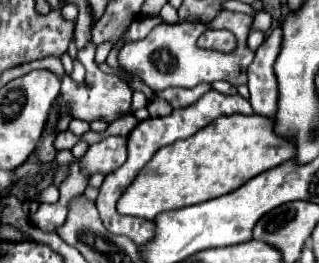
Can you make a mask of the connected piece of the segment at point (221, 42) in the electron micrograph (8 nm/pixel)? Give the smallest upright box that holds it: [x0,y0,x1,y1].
[198,30,236,53]

